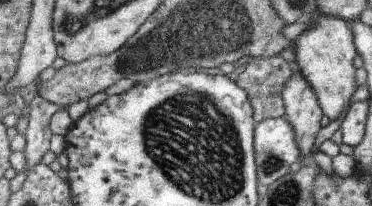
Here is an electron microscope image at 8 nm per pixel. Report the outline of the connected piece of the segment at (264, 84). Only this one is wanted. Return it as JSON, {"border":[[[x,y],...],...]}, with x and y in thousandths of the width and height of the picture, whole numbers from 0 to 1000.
{"border":[[[758,277],[677,282],[661,335],[642,364],[642,413],[659,427],[680,485],[685,573],[694,602],[715,578],[769,568],[766,437],[796,350],[785,345],[785,311]]]}

